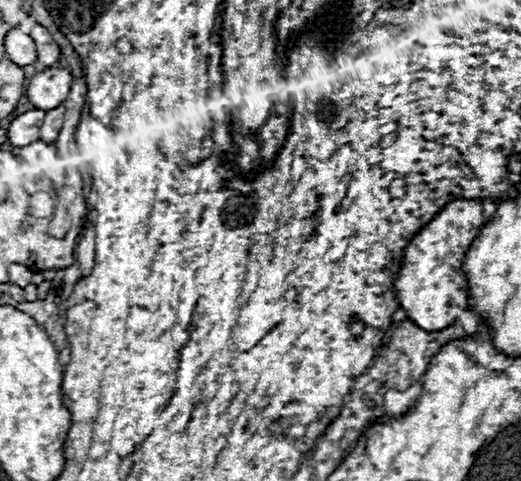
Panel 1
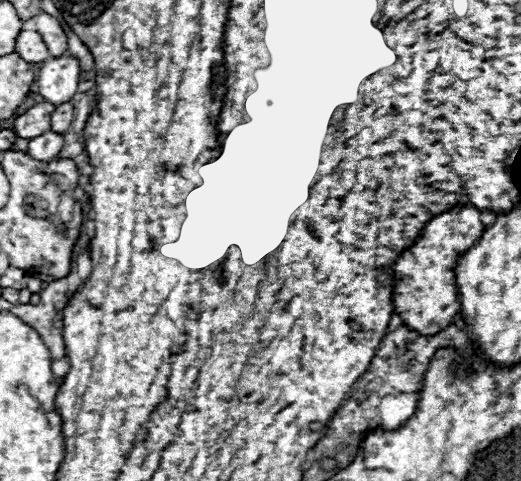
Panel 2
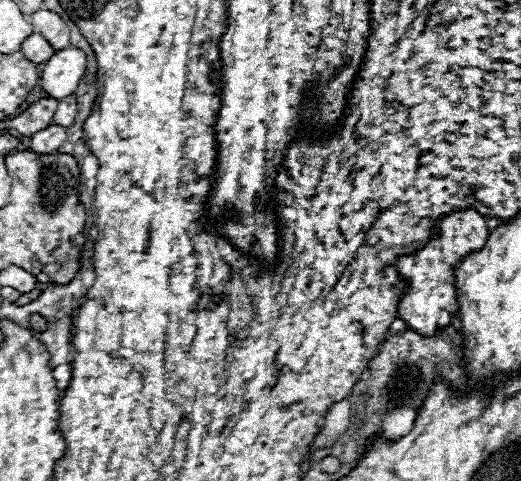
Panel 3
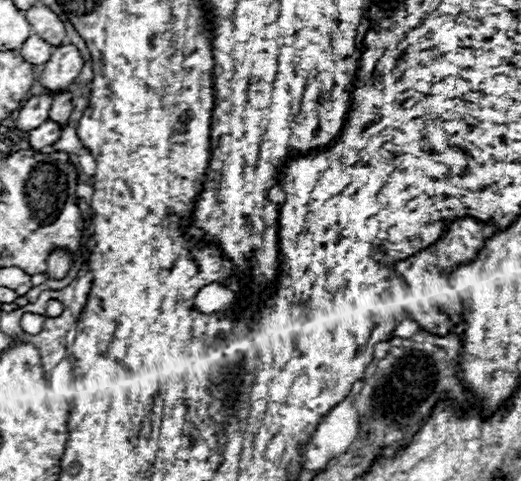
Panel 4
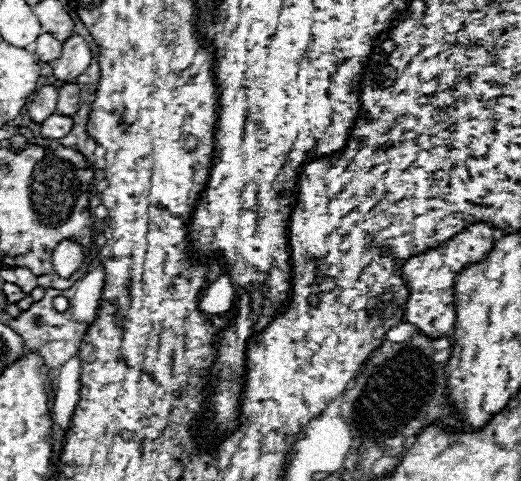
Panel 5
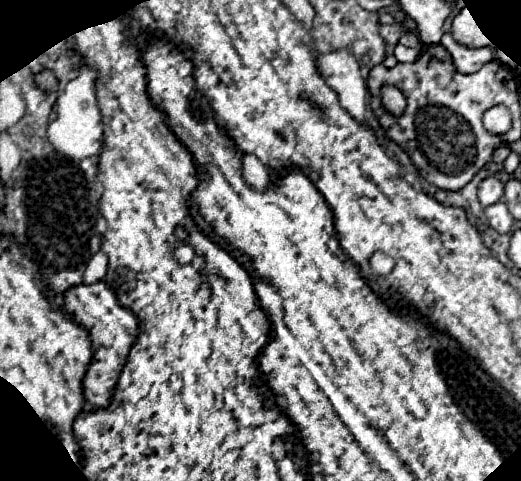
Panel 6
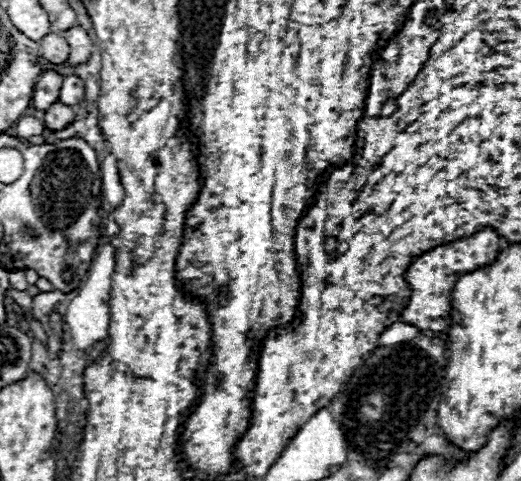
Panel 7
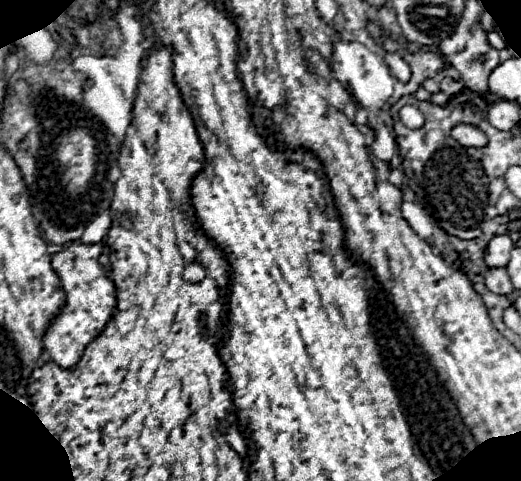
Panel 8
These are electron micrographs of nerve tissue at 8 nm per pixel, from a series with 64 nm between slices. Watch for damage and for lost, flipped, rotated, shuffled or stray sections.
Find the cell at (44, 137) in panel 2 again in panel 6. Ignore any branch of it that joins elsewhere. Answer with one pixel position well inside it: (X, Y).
(489, 190)

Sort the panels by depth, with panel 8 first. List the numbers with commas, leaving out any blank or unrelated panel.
8, 7, 6, 5, 4, 3, 2, 1

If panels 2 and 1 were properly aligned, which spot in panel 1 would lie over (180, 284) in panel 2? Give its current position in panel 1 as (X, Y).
(186, 282)

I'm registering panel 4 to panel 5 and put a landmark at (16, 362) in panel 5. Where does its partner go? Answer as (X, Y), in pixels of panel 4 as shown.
(10, 364)

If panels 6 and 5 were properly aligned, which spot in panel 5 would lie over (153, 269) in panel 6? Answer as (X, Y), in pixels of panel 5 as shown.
(359, 293)

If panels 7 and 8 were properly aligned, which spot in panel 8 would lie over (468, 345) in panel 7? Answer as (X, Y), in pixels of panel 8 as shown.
(28, 254)

